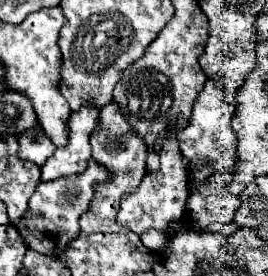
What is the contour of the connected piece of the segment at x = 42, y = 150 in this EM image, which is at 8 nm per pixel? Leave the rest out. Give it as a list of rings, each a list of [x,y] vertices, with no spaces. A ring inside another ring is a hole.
[[[34,126],[32,130],[20,136],[20,156],[24,160],[30,160],[34,164],[44,164],[46,158],[54,154],[54,150],[56,150],[54,144],[50,142],[50,138],[46,138],[40,126]],[[32,138],[36,138],[38,142],[32,142]]]

